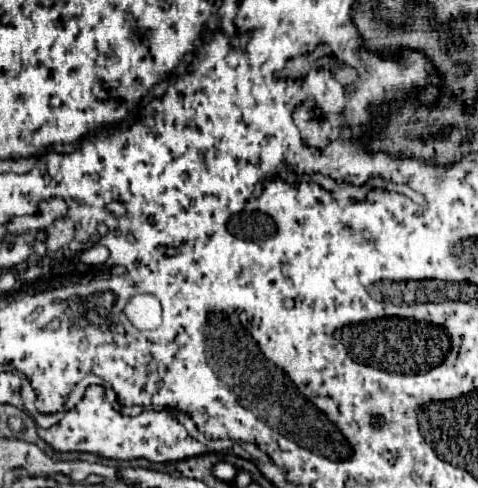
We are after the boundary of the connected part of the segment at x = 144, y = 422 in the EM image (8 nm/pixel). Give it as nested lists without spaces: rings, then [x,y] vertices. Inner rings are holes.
[[[99,385],[90,386],[76,408],[72,408],[72,414],[64,414],[58,424],[48,430],[38,428],[38,436],[56,452],[90,452],[112,460],[146,458],[150,462],[178,462],[210,452],[206,444],[192,438],[166,410],[144,410],[136,418],[116,414],[106,401],[104,388]]]

